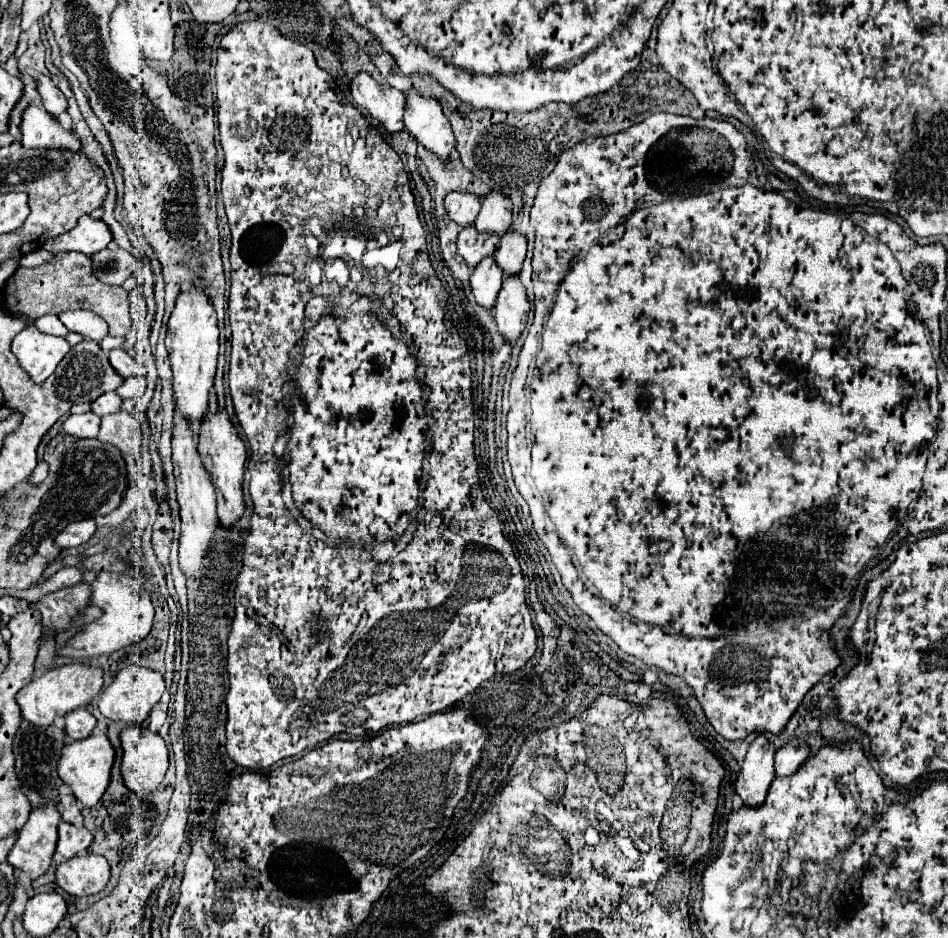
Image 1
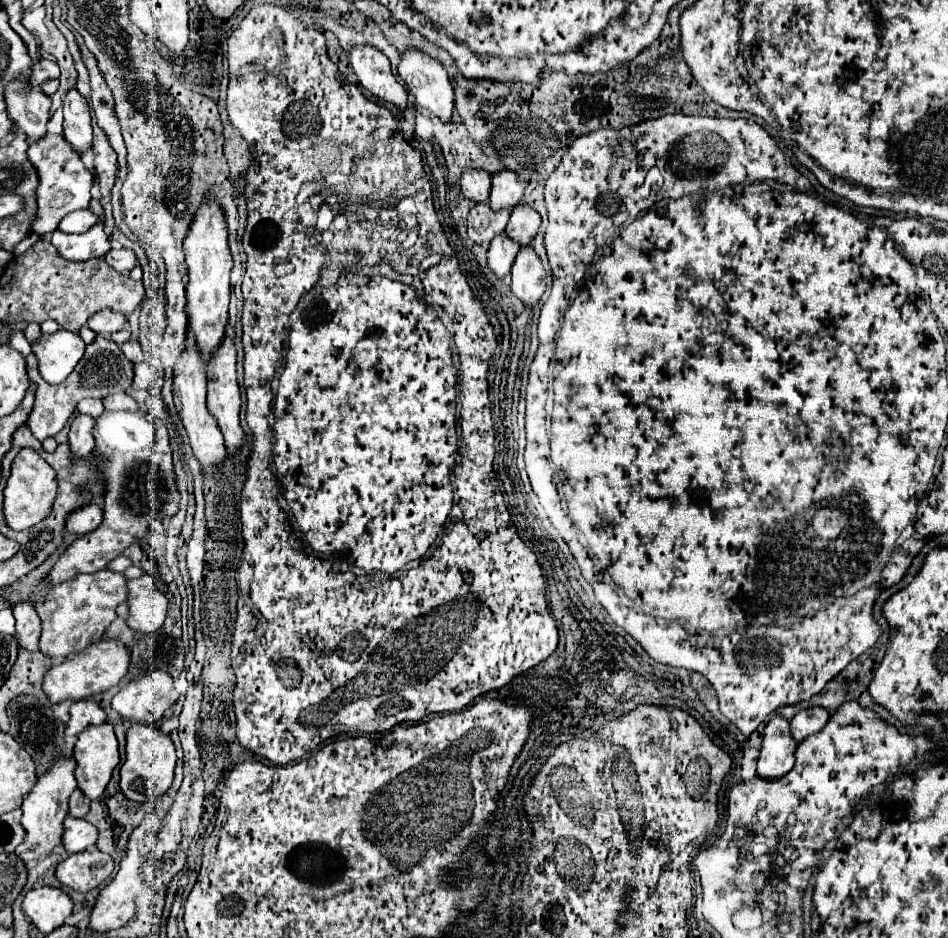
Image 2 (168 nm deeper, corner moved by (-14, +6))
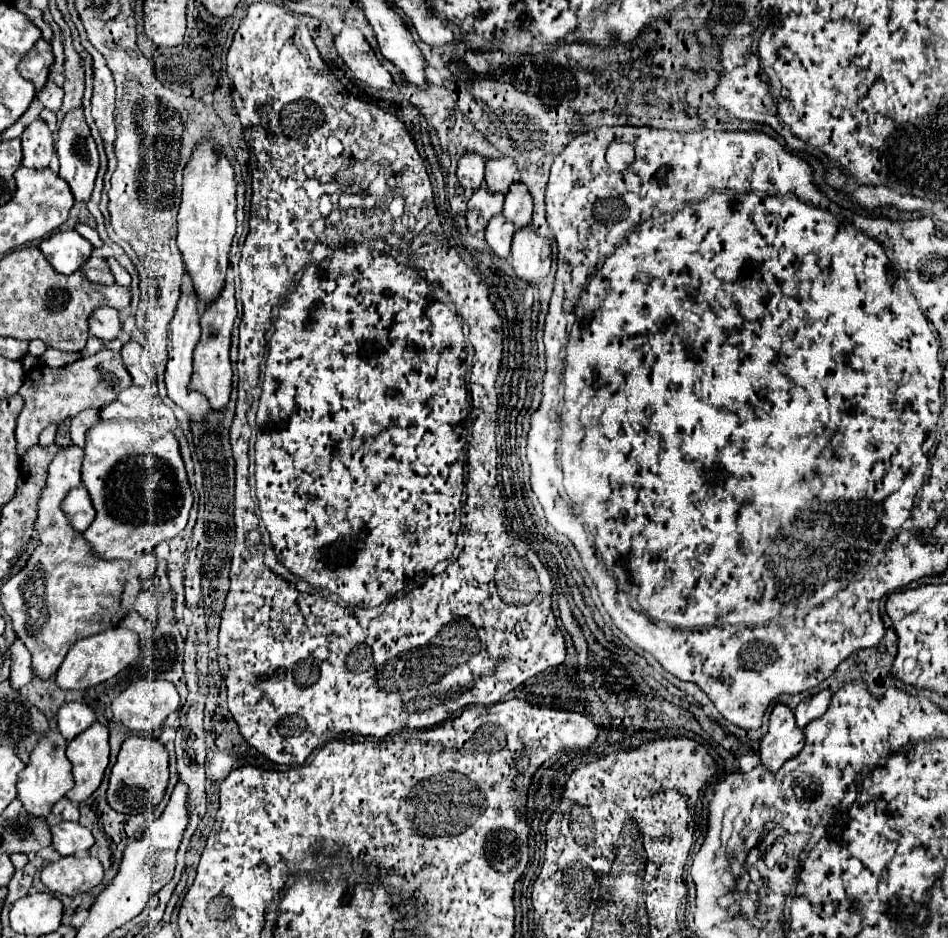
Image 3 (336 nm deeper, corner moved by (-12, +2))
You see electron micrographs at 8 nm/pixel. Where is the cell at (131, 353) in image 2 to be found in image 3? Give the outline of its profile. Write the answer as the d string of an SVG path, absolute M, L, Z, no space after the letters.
M128 341L124 347L122 347L122 361L124 365L134 365L140 361L140 351L142 351L142 345L136 343L136 341Z

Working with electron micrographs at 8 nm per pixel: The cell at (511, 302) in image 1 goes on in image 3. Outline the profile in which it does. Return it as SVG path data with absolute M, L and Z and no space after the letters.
M532 227L518 229L512 241L510 263L518 279L522 279L524 283L542 285L552 263L550 243L544 237L536 235Z

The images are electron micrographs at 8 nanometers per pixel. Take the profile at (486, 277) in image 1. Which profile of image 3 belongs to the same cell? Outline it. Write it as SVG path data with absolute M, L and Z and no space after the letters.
M502 213L490 219L490 223L486 227L486 243L492 249L492 253L498 255L500 259L510 257L510 245L512 245L514 231L516 231L514 225L510 221L506 221Z

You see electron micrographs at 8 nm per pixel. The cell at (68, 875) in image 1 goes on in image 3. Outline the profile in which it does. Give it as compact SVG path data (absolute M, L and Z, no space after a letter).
M84 855L84 857L62 857L56 863L48 863L42 869L42 883L52 893L62 895L80 895L96 885L102 883L104 867L96 857Z

